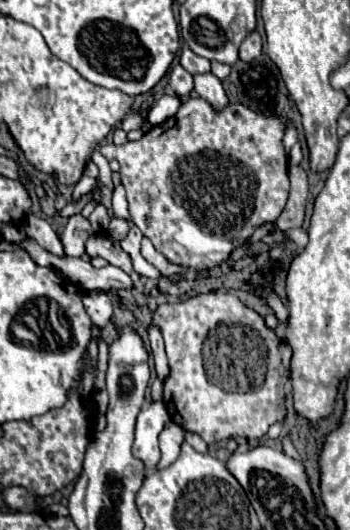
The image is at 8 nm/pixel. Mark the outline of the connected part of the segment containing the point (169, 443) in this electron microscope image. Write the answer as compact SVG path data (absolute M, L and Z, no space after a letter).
M169 423L169 425L165 425L163 433L159 435L161 461L159 461L157 469L165 469L165 467L169 467L169 465L179 457L179 449L181 449L183 439L185 439L185 431L183 431L177 423Z

